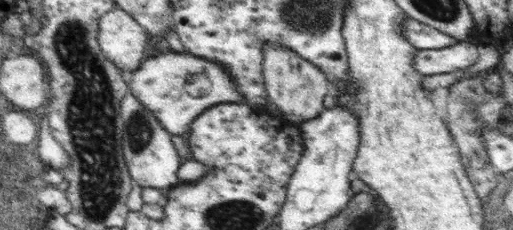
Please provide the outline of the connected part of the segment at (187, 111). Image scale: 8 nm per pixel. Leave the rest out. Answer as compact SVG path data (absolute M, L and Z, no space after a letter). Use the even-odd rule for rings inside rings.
M174 50L160 53L157 56L143 60L140 68L132 71L129 92L140 100L140 103L162 124L171 135L184 137L190 124L202 113L223 103L245 103L230 73L212 63L210 59L200 59L188 51ZM196 76L204 76L206 94L196 94Z

